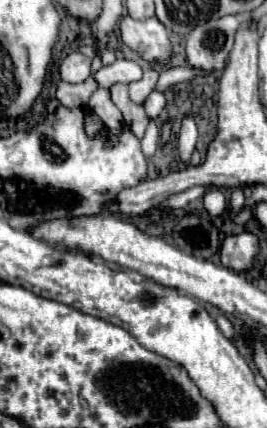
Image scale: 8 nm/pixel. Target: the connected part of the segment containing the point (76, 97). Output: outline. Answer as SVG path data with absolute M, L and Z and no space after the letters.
M89 76L85 82L79 84L69 84L69 82L59 82L57 84L57 100L67 106L67 108L85 108L91 94L99 88L97 80Z

